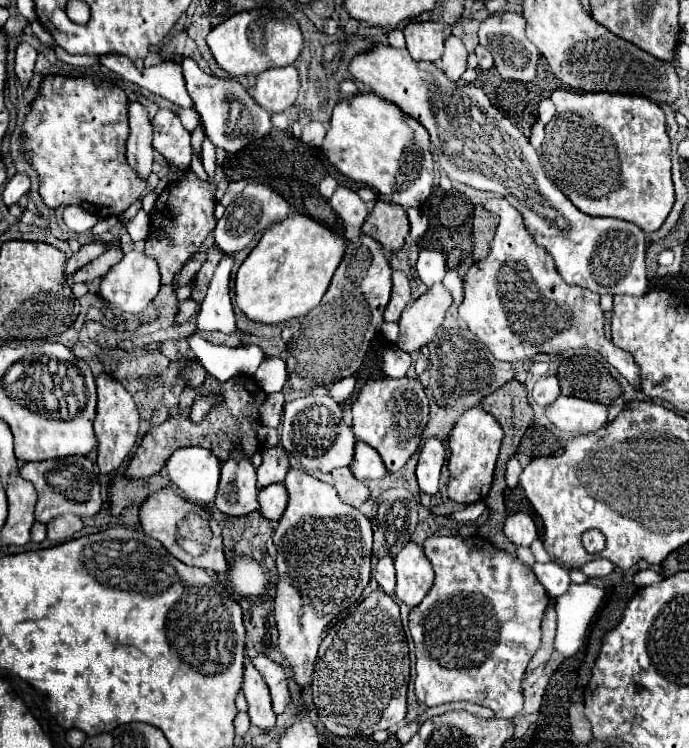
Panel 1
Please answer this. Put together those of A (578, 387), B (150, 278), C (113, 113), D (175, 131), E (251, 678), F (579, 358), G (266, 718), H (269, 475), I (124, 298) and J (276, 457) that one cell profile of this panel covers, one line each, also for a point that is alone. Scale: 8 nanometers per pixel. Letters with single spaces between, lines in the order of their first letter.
A F
B I
C
D
E G
H J

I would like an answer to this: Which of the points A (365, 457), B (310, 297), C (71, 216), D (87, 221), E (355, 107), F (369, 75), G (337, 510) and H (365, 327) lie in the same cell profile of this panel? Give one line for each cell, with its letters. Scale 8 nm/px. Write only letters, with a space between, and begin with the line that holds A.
A
B
C D
E
F
G
H

